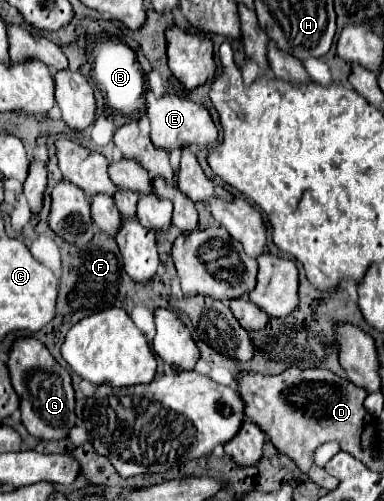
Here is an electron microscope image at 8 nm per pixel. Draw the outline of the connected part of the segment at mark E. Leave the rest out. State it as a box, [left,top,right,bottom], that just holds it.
[147,92,217,150]

